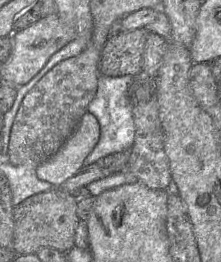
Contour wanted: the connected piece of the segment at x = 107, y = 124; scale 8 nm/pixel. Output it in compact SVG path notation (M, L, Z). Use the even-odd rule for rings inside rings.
M100 73L96 95L89 104L87 112L97 118L100 124L101 134L97 145L85 158L83 166L97 163L110 154L129 150L133 147L135 140L135 123L132 105L128 98L128 90L134 80L135 77L132 75L110 77Z

